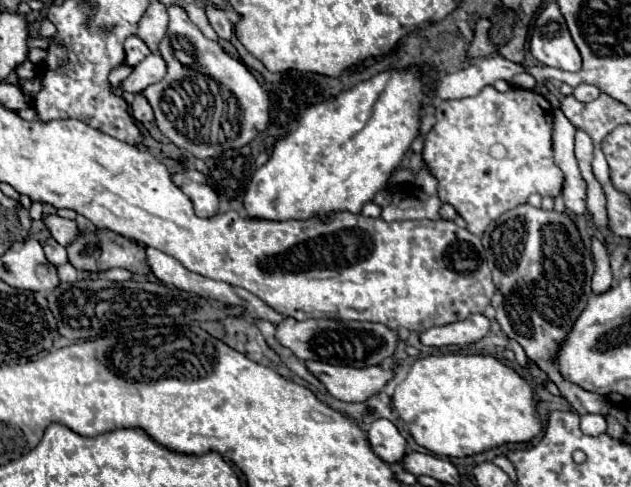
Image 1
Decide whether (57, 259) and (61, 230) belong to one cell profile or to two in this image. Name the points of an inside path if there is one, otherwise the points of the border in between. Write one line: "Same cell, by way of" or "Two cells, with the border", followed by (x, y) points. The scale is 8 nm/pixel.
Two cells, with the border (48, 235), (53, 236), (53, 239), (55, 239), (57, 243), (64, 245), (66, 248)

